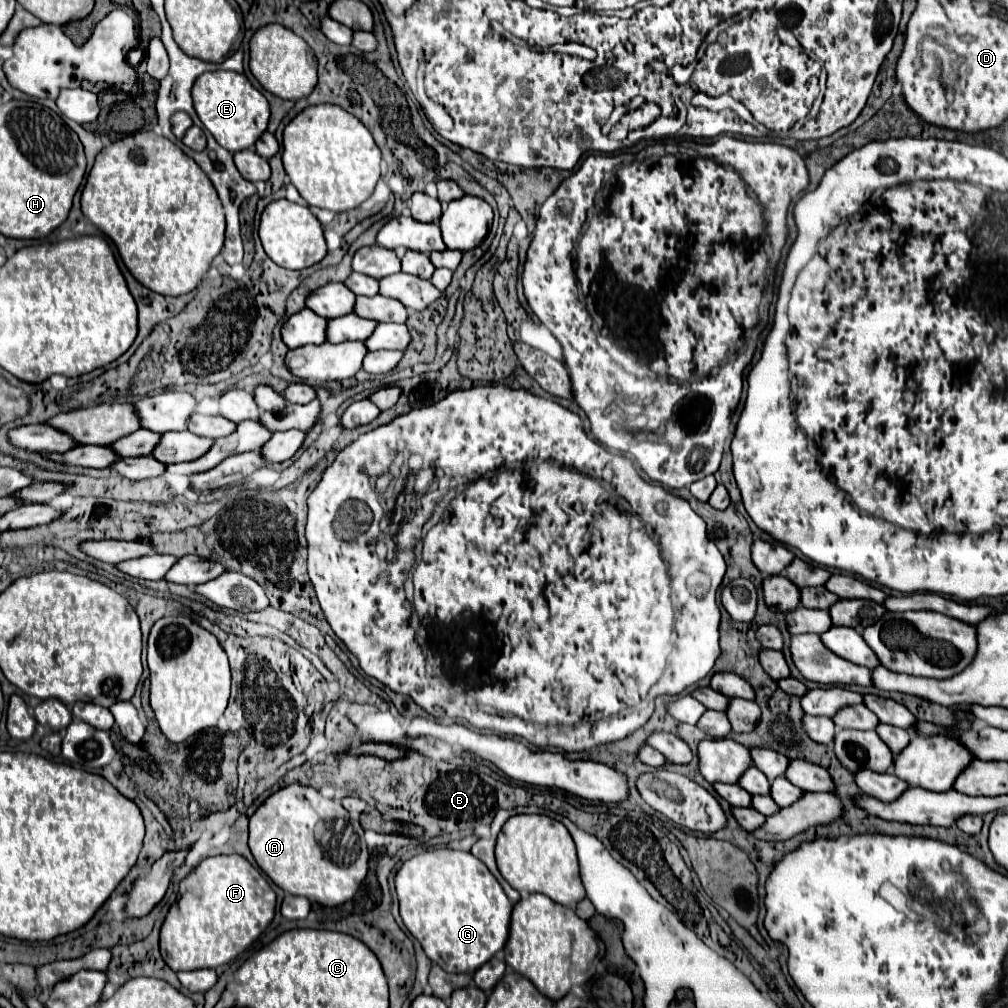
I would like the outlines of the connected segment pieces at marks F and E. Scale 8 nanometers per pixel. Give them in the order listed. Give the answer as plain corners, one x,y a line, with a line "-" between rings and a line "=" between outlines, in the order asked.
240,855
206,857
180,881
176,903
170,905
160,929
160,953
172,971
218,967
236,959
274,917
276,895
266,875
=
208,71
200,75
192,87
192,99
202,125
230,153
250,149
256,143
256,139
266,131
270,119
268,101
258,89
252,87
252,83
242,73

